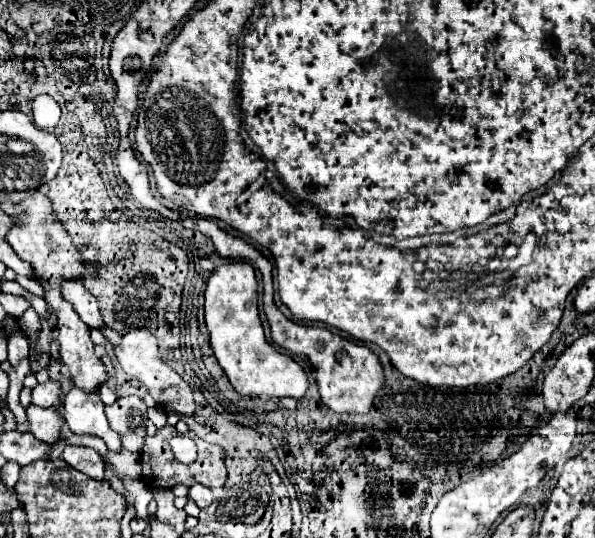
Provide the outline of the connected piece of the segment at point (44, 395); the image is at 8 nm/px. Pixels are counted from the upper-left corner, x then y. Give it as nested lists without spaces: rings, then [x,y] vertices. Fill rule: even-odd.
[[[47,380],[45,384],[37,384],[31,392],[31,404],[41,406],[41,408],[49,408],[59,404],[61,398],[61,386],[55,380]]]

